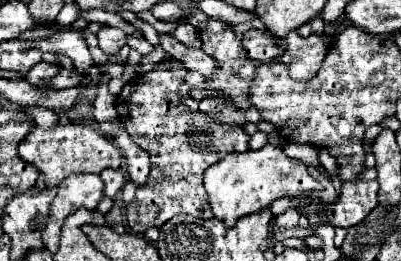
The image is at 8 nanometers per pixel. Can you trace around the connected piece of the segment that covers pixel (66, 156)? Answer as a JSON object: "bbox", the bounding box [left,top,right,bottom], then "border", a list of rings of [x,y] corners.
{"bbox":[17,122,123,188],"border":[[[73,122],[55,124],[51,130],[43,130],[41,126],[33,124],[31,132],[25,136],[25,140],[19,142],[17,150],[25,162],[31,162],[45,176],[45,184],[49,188],[57,186],[63,178],[75,172],[99,174],[103,168],[119,168],[123,164],[123,154],[109,136],[95,128]]]}

